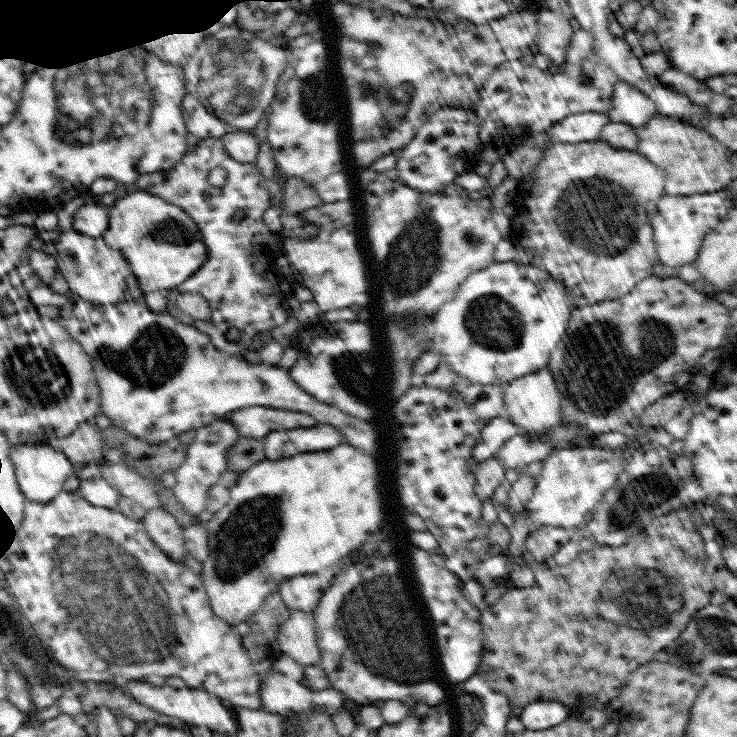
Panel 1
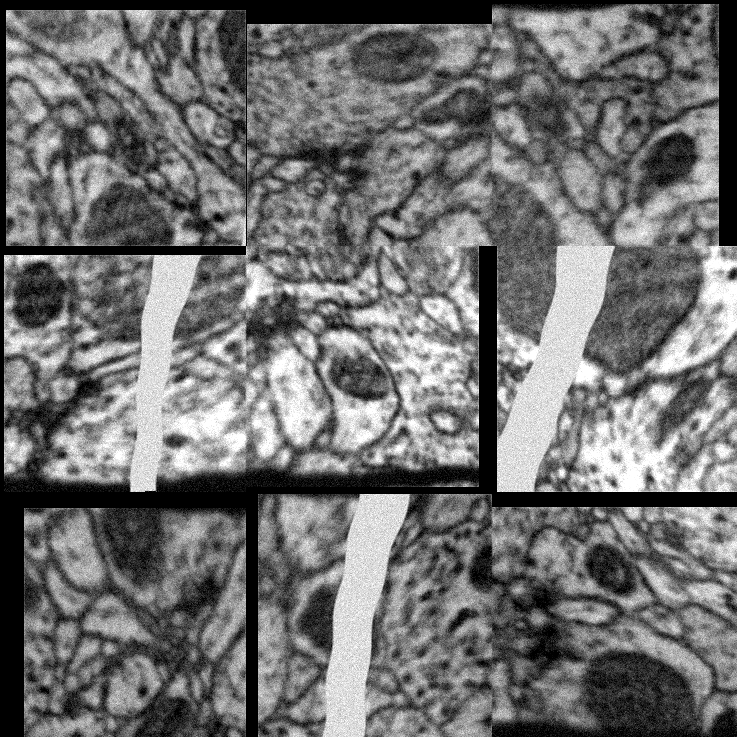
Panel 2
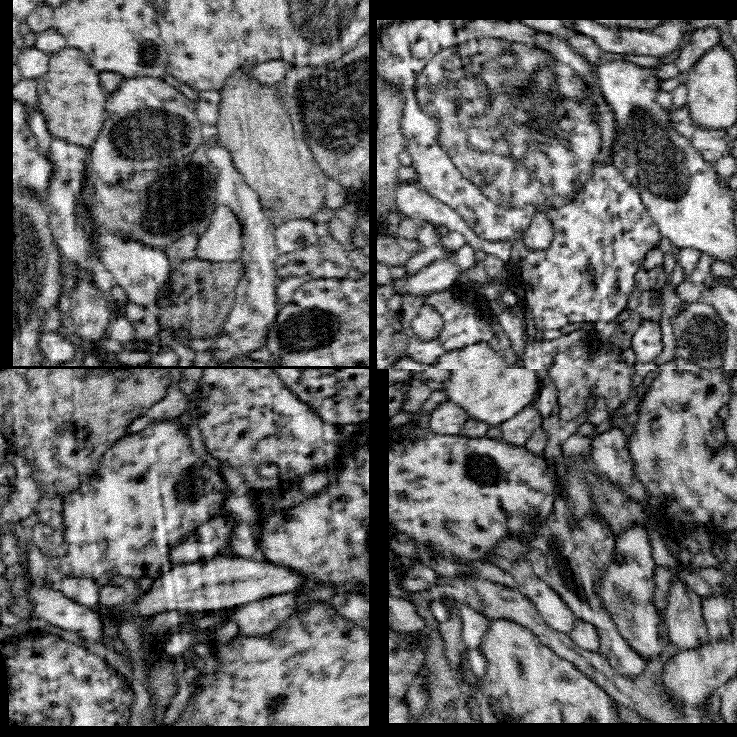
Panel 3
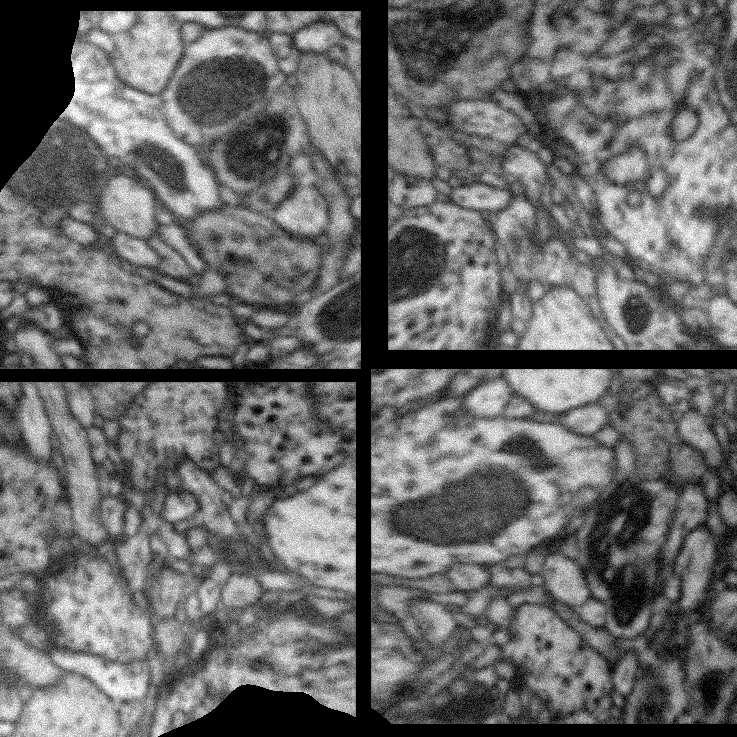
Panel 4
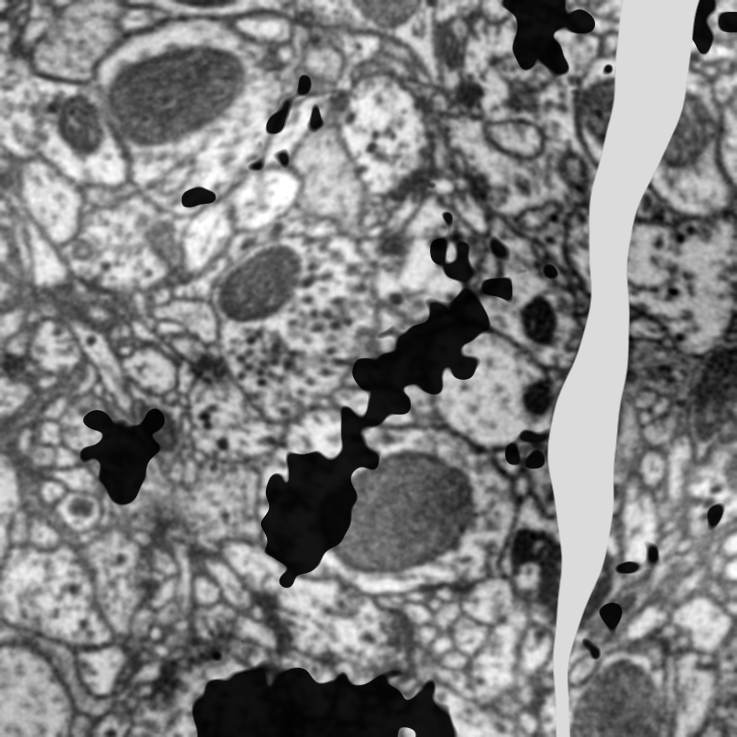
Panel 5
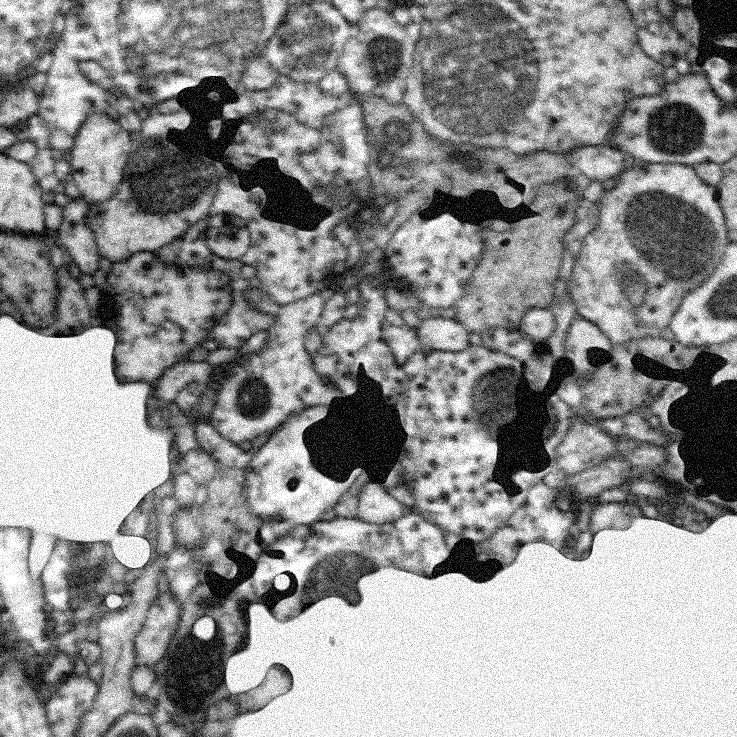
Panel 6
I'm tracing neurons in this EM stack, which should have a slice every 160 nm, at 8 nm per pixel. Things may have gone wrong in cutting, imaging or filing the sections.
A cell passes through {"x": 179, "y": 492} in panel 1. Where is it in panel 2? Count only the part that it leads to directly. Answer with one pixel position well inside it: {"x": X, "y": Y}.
{"x": 610, "y": 128}

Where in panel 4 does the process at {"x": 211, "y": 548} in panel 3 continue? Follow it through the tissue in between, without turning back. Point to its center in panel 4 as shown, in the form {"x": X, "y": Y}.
{"x": 177, "y": 506}

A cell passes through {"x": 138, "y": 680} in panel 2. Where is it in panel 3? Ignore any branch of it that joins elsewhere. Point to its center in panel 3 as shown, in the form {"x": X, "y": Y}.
{"x": 144, "y": 497}

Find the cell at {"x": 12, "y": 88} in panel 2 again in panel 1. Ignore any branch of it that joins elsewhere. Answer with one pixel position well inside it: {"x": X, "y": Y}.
{"x": 110, "y": 732}

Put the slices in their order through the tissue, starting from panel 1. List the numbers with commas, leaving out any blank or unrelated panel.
1, 2, 5, 6, 4, 3

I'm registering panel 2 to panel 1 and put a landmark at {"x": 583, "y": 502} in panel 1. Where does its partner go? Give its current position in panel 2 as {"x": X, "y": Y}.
{"x": 129, "y": 699}

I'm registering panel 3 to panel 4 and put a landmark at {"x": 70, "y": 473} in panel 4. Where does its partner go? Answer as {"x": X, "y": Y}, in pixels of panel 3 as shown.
{"x": 19, "y": 561}

